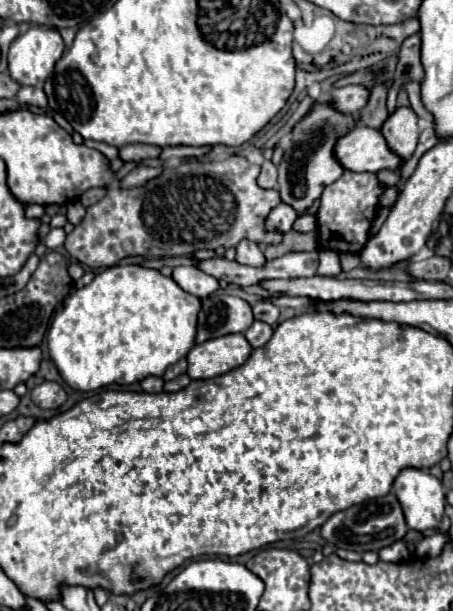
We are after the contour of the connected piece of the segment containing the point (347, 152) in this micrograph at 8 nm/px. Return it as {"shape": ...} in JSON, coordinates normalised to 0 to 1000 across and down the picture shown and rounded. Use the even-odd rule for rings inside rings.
{"shape":[[[781,208],[737,237],[737,257],[768,280],[830,283],[839,277],[879,277],[883,260],[852,241],[843,218],[817,208]]]}

